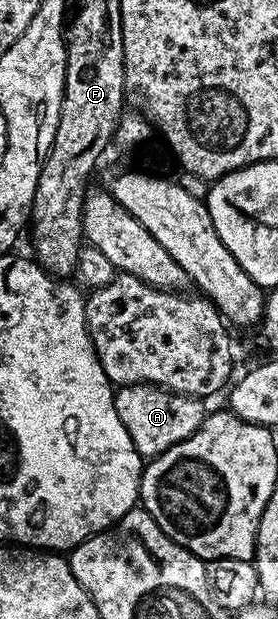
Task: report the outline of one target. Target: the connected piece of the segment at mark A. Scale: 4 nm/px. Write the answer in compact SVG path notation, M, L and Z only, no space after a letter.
M123 385L114 392L113 398L115 411L119 411L119 419L123 419L123 427L127 427L131 443L135 443L145 459L157 457L163 451L175 447L175 443L187 439L201 426L207 413L198 398L173 393L159 385Z

